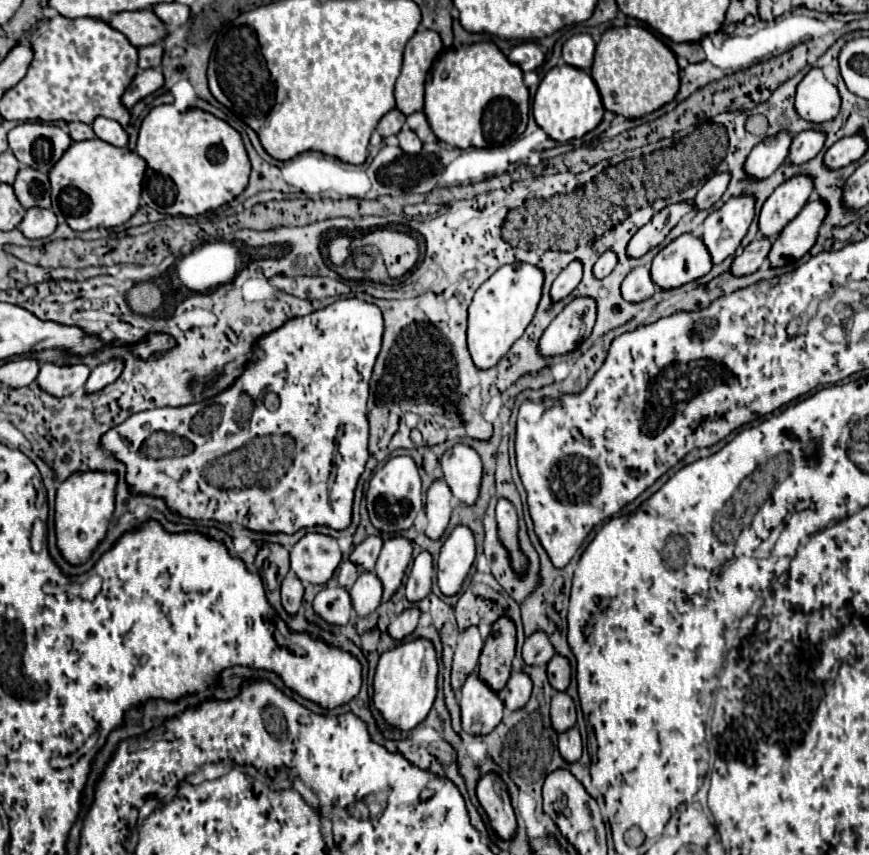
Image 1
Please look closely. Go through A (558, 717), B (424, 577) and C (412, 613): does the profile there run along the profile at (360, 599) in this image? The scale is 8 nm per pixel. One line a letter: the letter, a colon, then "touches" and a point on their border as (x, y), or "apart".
A: apart
B: apart
C: apart

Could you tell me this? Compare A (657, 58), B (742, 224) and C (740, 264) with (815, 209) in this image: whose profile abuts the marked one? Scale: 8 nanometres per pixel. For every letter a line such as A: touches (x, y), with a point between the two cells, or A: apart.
A: apart
B: apart
C: touches (769, 250)

